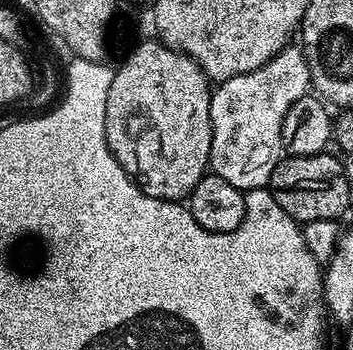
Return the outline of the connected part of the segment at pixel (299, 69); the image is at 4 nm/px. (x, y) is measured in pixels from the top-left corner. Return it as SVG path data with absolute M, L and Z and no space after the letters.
M290 45L259 69L255 69L251 73L243 73L239 77L220 80L218 87L221 88L218 91L216 88L209 97L211 125L213 126L211 153L209 154L209 166L212 174L223 177L223 181L235 185L235 189L244 192L254 191L260 187L268 188L277 164L283 158L281 146L283 117L287 117L287 109L291 109L291 105L295 105L295 101L299 101L311 91L309 66L305 60L305 54L301 52L300 46Z

